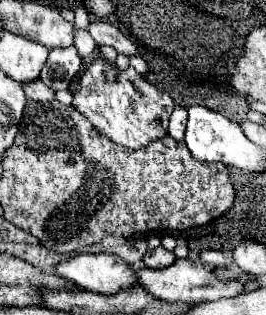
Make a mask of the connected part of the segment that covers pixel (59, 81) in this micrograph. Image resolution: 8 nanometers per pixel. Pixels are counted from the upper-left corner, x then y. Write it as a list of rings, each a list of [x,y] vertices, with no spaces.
[[[76,46],[54,48],[40,72],[40,80],[54,90],[68,90],[72,78],[80,72],[80,54]]]

